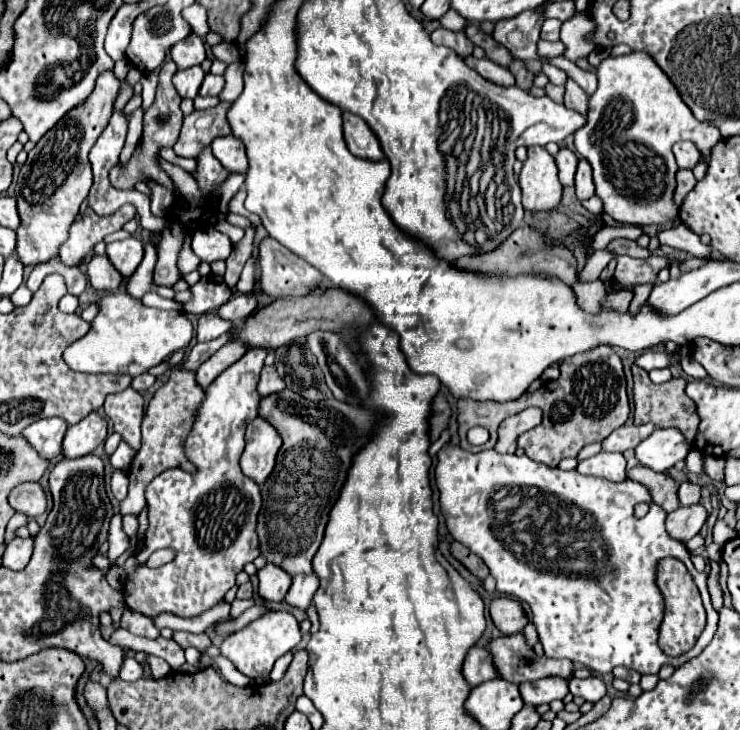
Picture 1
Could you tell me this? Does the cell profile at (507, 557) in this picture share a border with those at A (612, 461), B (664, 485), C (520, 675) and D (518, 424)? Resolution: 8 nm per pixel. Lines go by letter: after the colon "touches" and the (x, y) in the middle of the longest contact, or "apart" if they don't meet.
A: touches (599, 477)
B: touches (649, 493)
C: touches (561, 658)
D: touches (503, 453)

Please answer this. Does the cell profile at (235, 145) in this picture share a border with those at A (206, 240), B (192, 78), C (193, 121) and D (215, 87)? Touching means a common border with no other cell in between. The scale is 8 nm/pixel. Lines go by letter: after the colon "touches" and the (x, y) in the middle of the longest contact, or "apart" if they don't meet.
A: apart
B: apart
C: touches (219, 137)
D: apart

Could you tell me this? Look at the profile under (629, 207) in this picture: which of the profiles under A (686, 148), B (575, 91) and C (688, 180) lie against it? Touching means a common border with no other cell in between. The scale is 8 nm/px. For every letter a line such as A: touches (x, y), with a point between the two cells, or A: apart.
A: touches (683, 141)
B: touches (588, 105)
C: touches (675, 188)

